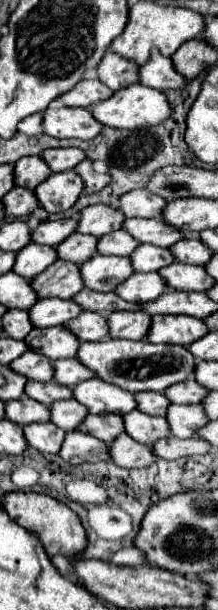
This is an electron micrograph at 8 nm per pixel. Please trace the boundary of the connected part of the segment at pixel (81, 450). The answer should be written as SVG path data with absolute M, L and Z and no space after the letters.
M81 431L67 433L59 455L65 461L69 461L71 465L79 465L85 461L89 461L89 463L111 461L109 445L97 437L93 437L89 433L81 433Z

